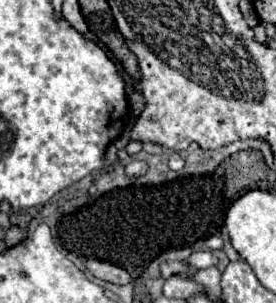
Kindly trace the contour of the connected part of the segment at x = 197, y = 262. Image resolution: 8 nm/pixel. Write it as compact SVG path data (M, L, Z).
M199 251L197 255L191 255L187 259L187 263L191 263L197 269L209 269L209 267L215 267L217 265L217 257L211 251Z

